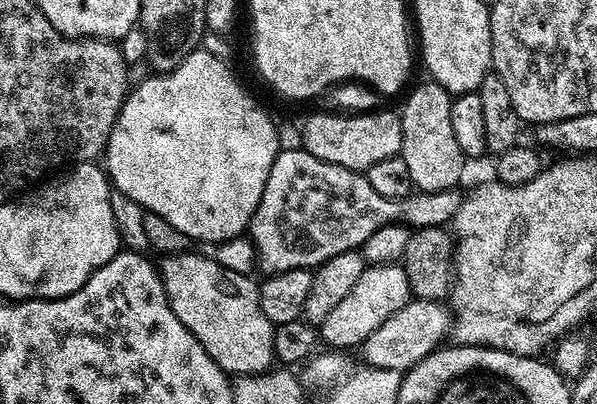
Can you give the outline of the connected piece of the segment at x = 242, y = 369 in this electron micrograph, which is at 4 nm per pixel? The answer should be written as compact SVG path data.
M196 252L165 256L161 260L164 262L159 262L158 272L174 315L225 373L248 377L251 373L269 372L276 361L276 331L270 319L262 315L257 282L252 282L249 274L226 271L215 256L203 257Z

